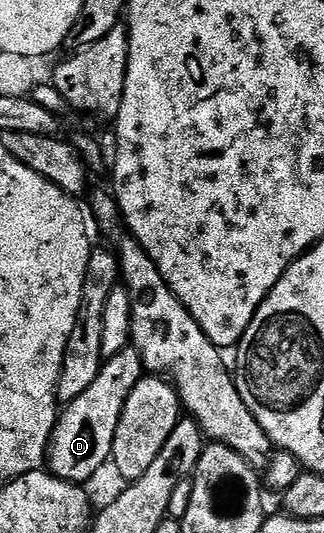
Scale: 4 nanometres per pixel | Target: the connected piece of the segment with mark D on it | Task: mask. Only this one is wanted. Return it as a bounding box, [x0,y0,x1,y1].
[48,347,144,485]

